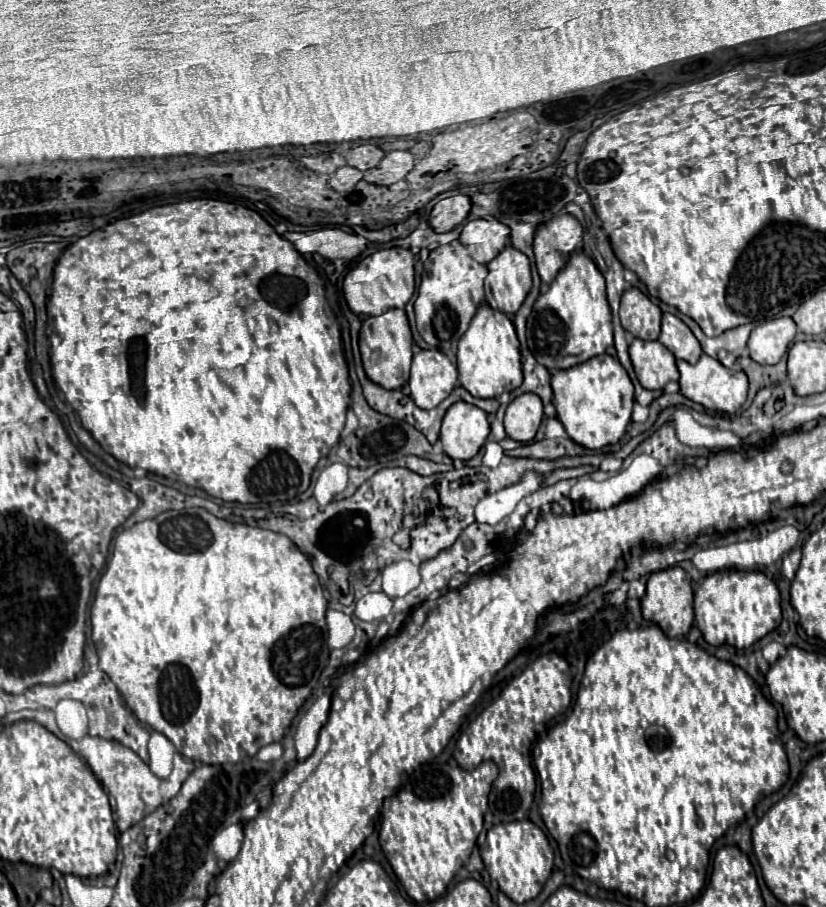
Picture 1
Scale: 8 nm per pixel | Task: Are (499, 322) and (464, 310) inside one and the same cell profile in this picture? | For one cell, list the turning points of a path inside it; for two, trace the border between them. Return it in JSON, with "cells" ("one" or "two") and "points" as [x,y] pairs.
{"cells":"two","points":[[455,354],[457,353],[460,338],[468,329],[478,308],[487,300]]}

